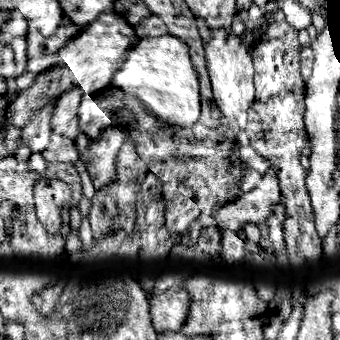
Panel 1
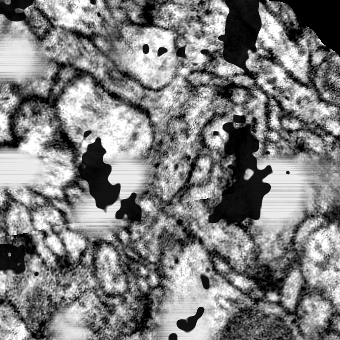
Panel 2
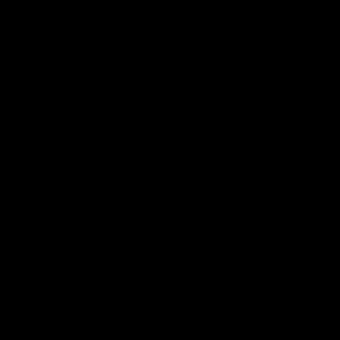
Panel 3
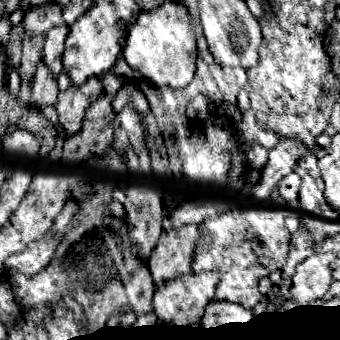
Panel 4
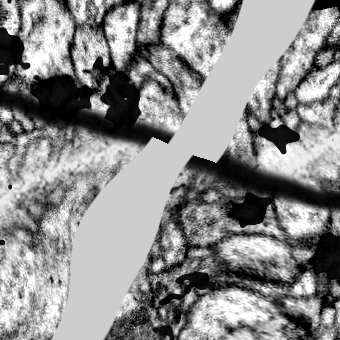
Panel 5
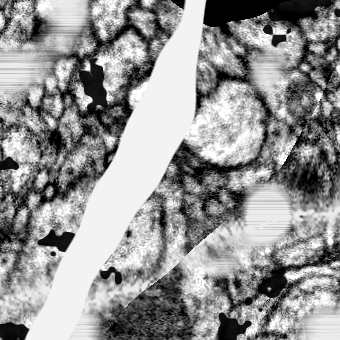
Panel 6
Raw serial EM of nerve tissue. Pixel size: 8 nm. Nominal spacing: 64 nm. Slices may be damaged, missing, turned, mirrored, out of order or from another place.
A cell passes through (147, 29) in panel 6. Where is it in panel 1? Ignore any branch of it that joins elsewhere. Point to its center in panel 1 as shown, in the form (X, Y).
(133, 8)

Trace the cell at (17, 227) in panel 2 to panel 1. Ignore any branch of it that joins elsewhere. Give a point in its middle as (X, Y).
(36, 135)

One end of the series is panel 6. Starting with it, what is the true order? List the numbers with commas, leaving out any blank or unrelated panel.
6, 4, 1, 2, 5

